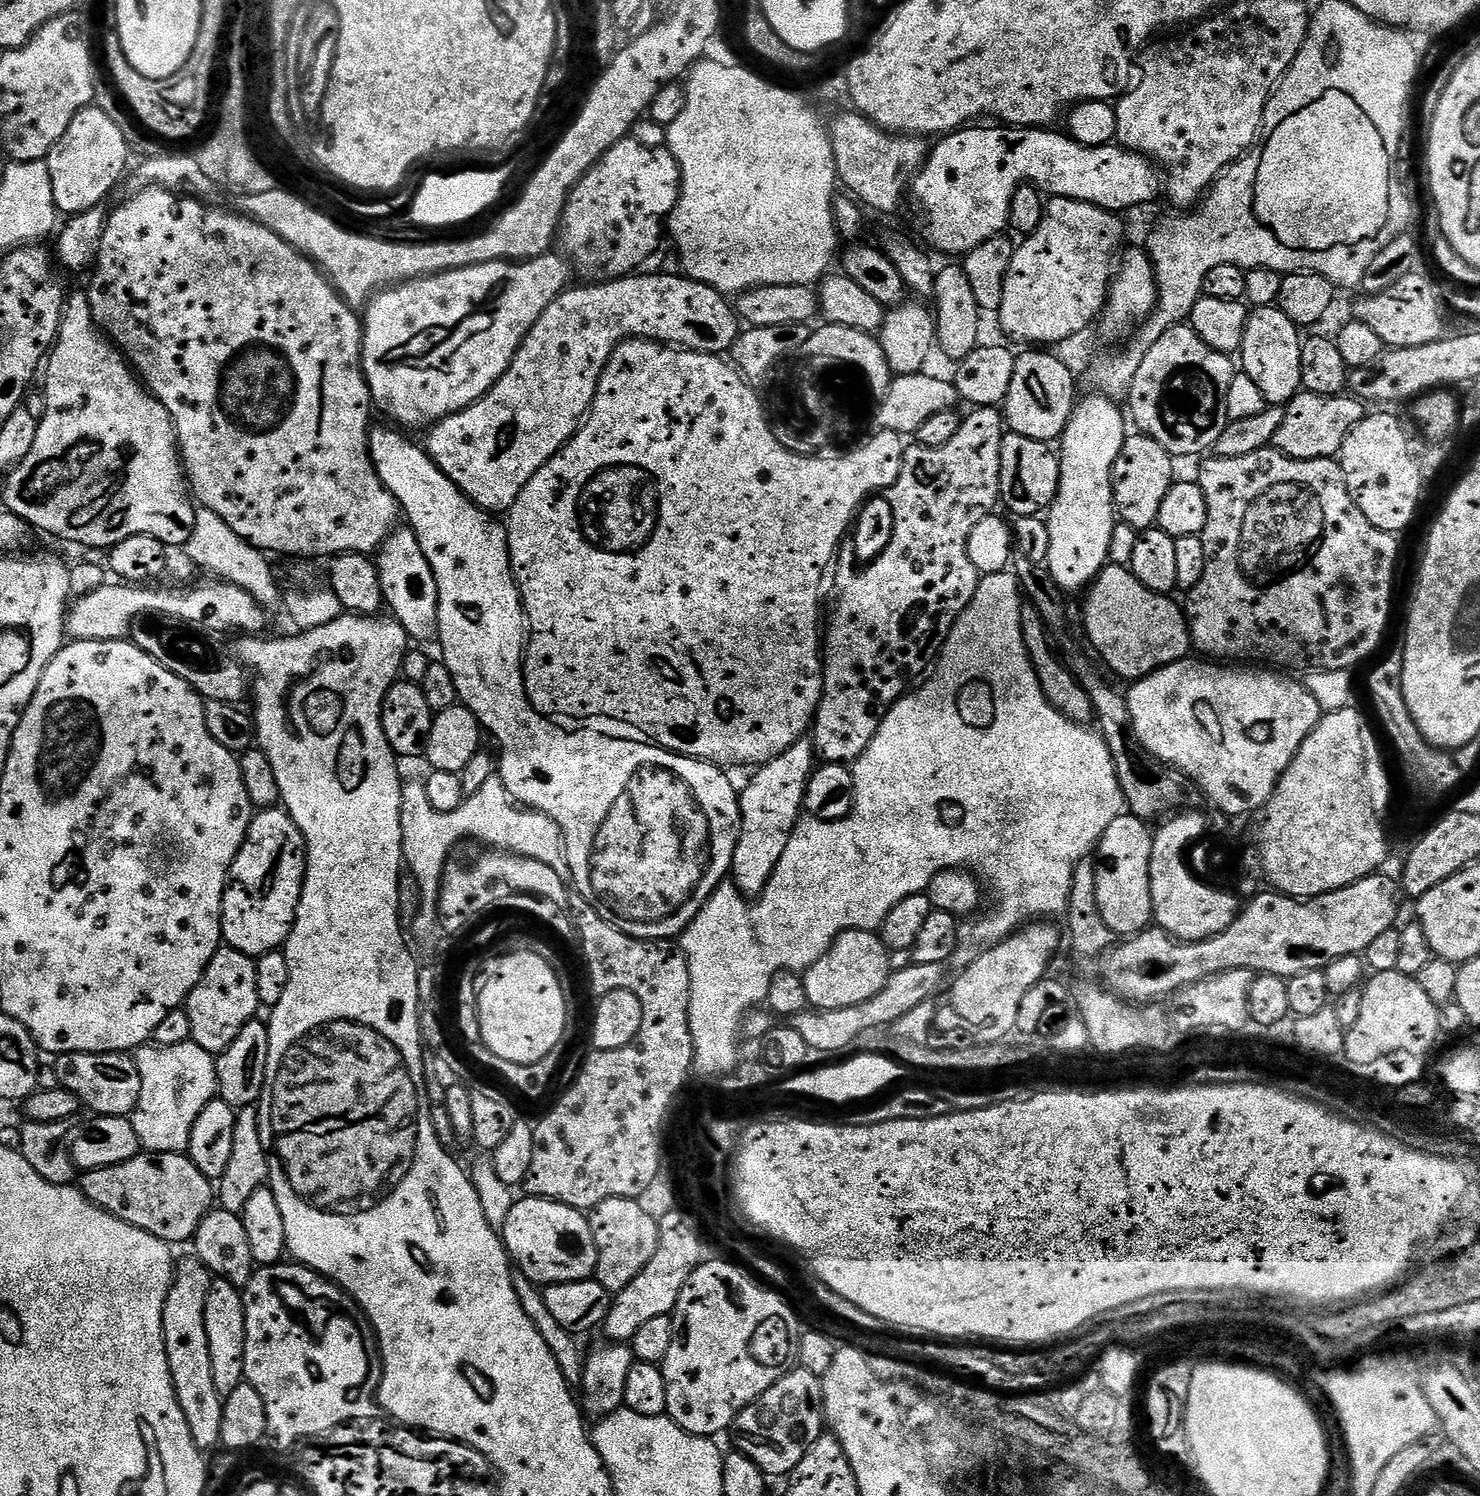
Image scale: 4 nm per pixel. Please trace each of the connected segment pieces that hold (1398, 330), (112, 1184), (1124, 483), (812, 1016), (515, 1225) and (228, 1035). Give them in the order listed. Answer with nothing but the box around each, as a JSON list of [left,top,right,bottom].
[[1355,270,1446,349],[78,1151,214,1246],[1112,434,1174,530],[790,963,946,1053],[502,1199,598,1286],[186,947,261,1054]]

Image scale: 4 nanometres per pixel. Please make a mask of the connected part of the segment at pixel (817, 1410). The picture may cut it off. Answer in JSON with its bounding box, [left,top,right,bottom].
[734,1367,825,1478]

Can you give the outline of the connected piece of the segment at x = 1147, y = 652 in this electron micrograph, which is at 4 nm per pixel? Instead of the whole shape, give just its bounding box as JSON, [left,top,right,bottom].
[1084,563,1192,682]

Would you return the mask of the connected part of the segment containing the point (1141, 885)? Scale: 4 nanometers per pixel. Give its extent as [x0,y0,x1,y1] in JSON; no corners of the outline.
[1094,814,1154,938]

